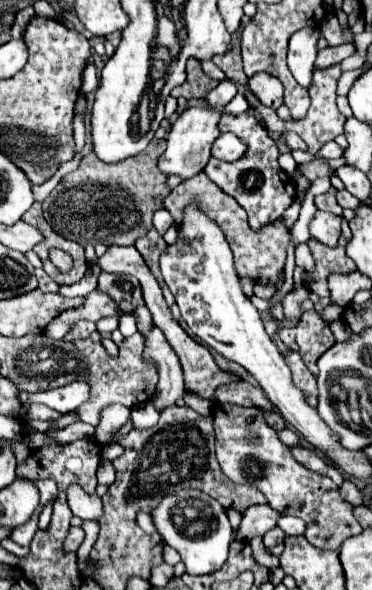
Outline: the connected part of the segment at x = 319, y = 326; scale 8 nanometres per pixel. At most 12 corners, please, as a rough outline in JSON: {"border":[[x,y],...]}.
{"border":[[312,309],[280,339],[318,375],[316,361],[336,339]]}

